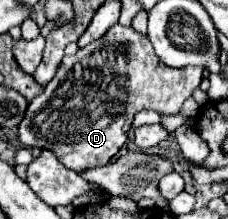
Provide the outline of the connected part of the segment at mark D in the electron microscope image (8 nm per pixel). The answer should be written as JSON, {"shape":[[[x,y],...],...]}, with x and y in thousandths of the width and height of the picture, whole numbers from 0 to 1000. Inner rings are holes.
{"shape":[[[504,110],[434,183],[417,183],[408,201],[382,201],[329,256],[285,256],[268,274],[250,338],[197,393],[189,429],[127,475],[110,539],[92,548],[75,584],[83,648],[145,676],[232,685],[294,767],[338,785],[461,758],[548,658],[548,612],[566,603],[583,530],[610,502],[662,493],[697,511],[706,530],[776,530],[803,466],[882,384],[890,329],[899,320],[864,301],[741,311],[732,292],[706,292],[636,155],[610,155],[583,119]]]}

